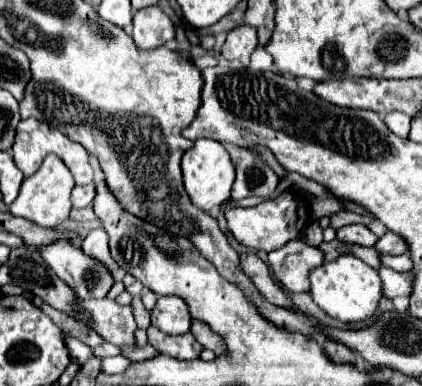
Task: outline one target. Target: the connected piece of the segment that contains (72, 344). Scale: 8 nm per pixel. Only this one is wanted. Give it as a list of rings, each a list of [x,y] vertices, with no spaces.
[[[67,337],[67,347],[69,347],[71,359],[73,359],[73,361],[77,359],[77,363],[81,363],[81,365],[83,365],[83,361],[89,361],[91,357],[95,357],[93,351],[91,351],[91,347],[87,347],[85,343],[81,343],[79,339]]]

